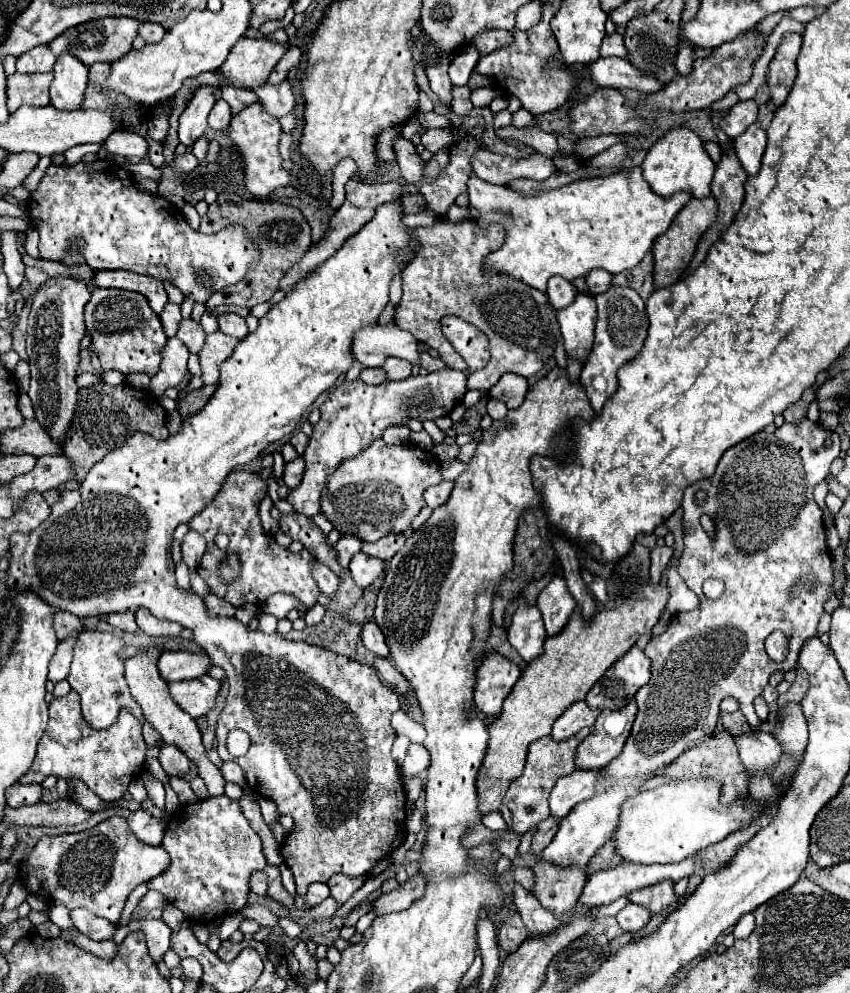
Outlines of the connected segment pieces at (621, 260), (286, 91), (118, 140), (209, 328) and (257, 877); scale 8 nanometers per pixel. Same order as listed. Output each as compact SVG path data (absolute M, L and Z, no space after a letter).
M640 167L622 169L604 177L574 181L560 189L538 193L536 197L520 197L508 187L492 185L476 177L476 173L470 173L468 193L470 205L480 211L480 225L502 223L506 227L506 243L486 257L486 267L492 273L504 273L520 281L526 281L530 287L540 291L546 291L546 283L554 275L562 275L564 279L572 281L578 277L586 277L586 273L592 269L606 269L614 275L638 265L642 257L650 251L654 239L670 227L676 213L692 199L690 193L676 193L670 197L656 195L642 177Z
M284 81L280 85L264 85L252 89L268 107L270 115L284 117L292 111L292 105L296 105L296 93L292 91L290 81Z
M124 129L112 133L112 137L108 137L104 147L108 149L108 153L122 155L122 157L134 157L134 155L142 157L148 151L148 143L140 135L128 133Z
M206 311L206 313L202 315L202 321L200 321L200 325L202 325L202 329L204 329L206 333L212 333L212 331L216 331L216 329L218 329L218 315L214 315L212 311Z
M254 871L252 877L250 877L250 891L262 897L262 895L266 895L266 889L268 889L266 875L262 871Z

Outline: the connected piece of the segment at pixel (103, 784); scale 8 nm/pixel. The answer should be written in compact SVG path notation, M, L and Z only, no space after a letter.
M70 691L66 697L52 699L48 711L50 721L42 739L38 741L36 759L28 773L20 777L20 783L42 783L48 775L64 779L78 777L100 799L120 799L128 791L130 779L136 779L142 773L142 765L146 763L148 745L142 737L142 723L132 713L124 711L112 727L96 731L84 721L80 713L80 701L74 691Z

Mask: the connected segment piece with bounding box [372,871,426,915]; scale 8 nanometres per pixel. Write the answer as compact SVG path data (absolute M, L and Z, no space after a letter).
M416 871L396 891L390 891L390 893L380 895L374 901L374 909L372 911L378 913L378 915L386 915L386 913L408 909L410 903L414 903L416 899L420 899L424 895L424 889L426 889L426 877L424 877L422 871Z

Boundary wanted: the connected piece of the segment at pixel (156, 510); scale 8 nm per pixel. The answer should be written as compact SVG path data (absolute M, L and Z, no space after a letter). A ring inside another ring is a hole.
M400 201L388 203L388 205L380 205L376 209L376 215L352 237L348 237L348 241L332 255L328 257L322 265L318 265L318 269L314 269L312 273L308 273L306 279L302 279L300 283L296 283L292 287L292 291L280 301L276 303L258 323L258 329L254 333L248 333L234 349L234 353L228 357L228 361L224 361L224 365L220 367L220 381L218 381L218 389L214 391L214 395L210 397L210 401L192 417L184 419L180 425L180 431L176 435L170 435L164 441L158 441L154 437L150 437L148 433L134 433L120 449L114 449L112 453L108 453L102 461L98 461L86 475L86 479L82 481L82 487L76 491L60 491L58 501L50 507L52 513L50 517L36 527L32 533L14 533L10 537L10 565L8 565L8 587L14 591L32 591L36 593L42 601L46 601L48 605L52 605L54 609L60 611L70 611L80 619L86 617L94 617L94 615L108 615L108 613L118 613L118 611L136 611L138 607L148 609L154 617L160 619L170 619L170 621L178 621L182 627L190 629L194 633L196 643L212 657L214 665L220 665L226 671L226 679L230 683L230 691L226 697L226 705L220 711L218 723L216 723L216 737L218 737L218 755L222 757L222 761L236 761L242 769L244 769L244 777L248 781L248 787L252 791L256 791L262 797L268 797L276 803L278 813L288 813L294 819L294 829L288 833L288 837L284 839L284 843L280 845L280 853L284 857L284 863L290 867L294 879L296 879L296 891L300 897L306 895L308 887L316 881L326 883L334 873L348 873L348 875L364 875L372 869L372 865L380 859L380 857L388 857L390 851L394 851L396 847L402 845L404 837L406 837L406 791L404 791L404 783L402 783L402 773L398 773L398 763L392 759L392 743L394 743L394 729L390 727L390 717L394 711L398 711L400 703L398 703L398 695L376 675L374 667L362 665L358 661L352 661L344 655L332 653L330 649L318 647L318 645L308 645L304 641L288 641L282 639L278 633L266 635L262 631L248 631L246 625L242 625L240 621L236 621L234 617L208 617L206 607L202 603L202 599L198 595L186 593L182 589L176 587L176 579L174 579L174 563L172 563L172 535L174 529L180 523L188 523L196 513L200 513L200 509L204 509L204 505L208 505L208 501L212 501L212 497L216 497L216 493L220 491L220 485L224 483L226 475L236 469L242 467L246 463L250 463L252 459L256 459L270 443L292 435L296 429L298 419L302 417L302 413L316 401L316 397L330 389L336 379L346 373L352 365L352 355L350 355L350 345L352 345L352 335L354 331L358 331L360 327L366 325L374 325L378 315L384 311L386 303L388 303L388 287L390 287L390 279L394 273L398 273L398 261L396 261L396 249L412 249L414 251L414 243L410 243L408 237L408 227L402 225L400 221L402 211L400 211ZM232 729L242 729L250 735L252 745L248 749L248 753L244 757L232 757L226 749L226 735Z

